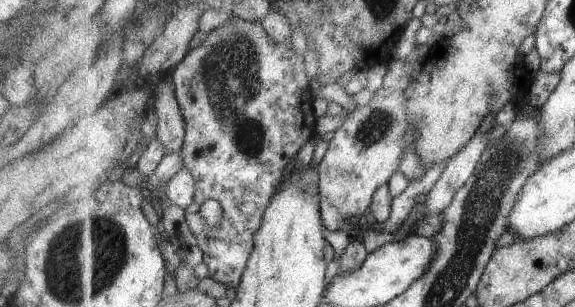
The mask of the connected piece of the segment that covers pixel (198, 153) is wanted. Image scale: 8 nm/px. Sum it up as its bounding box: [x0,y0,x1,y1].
[170,16,317,291]

